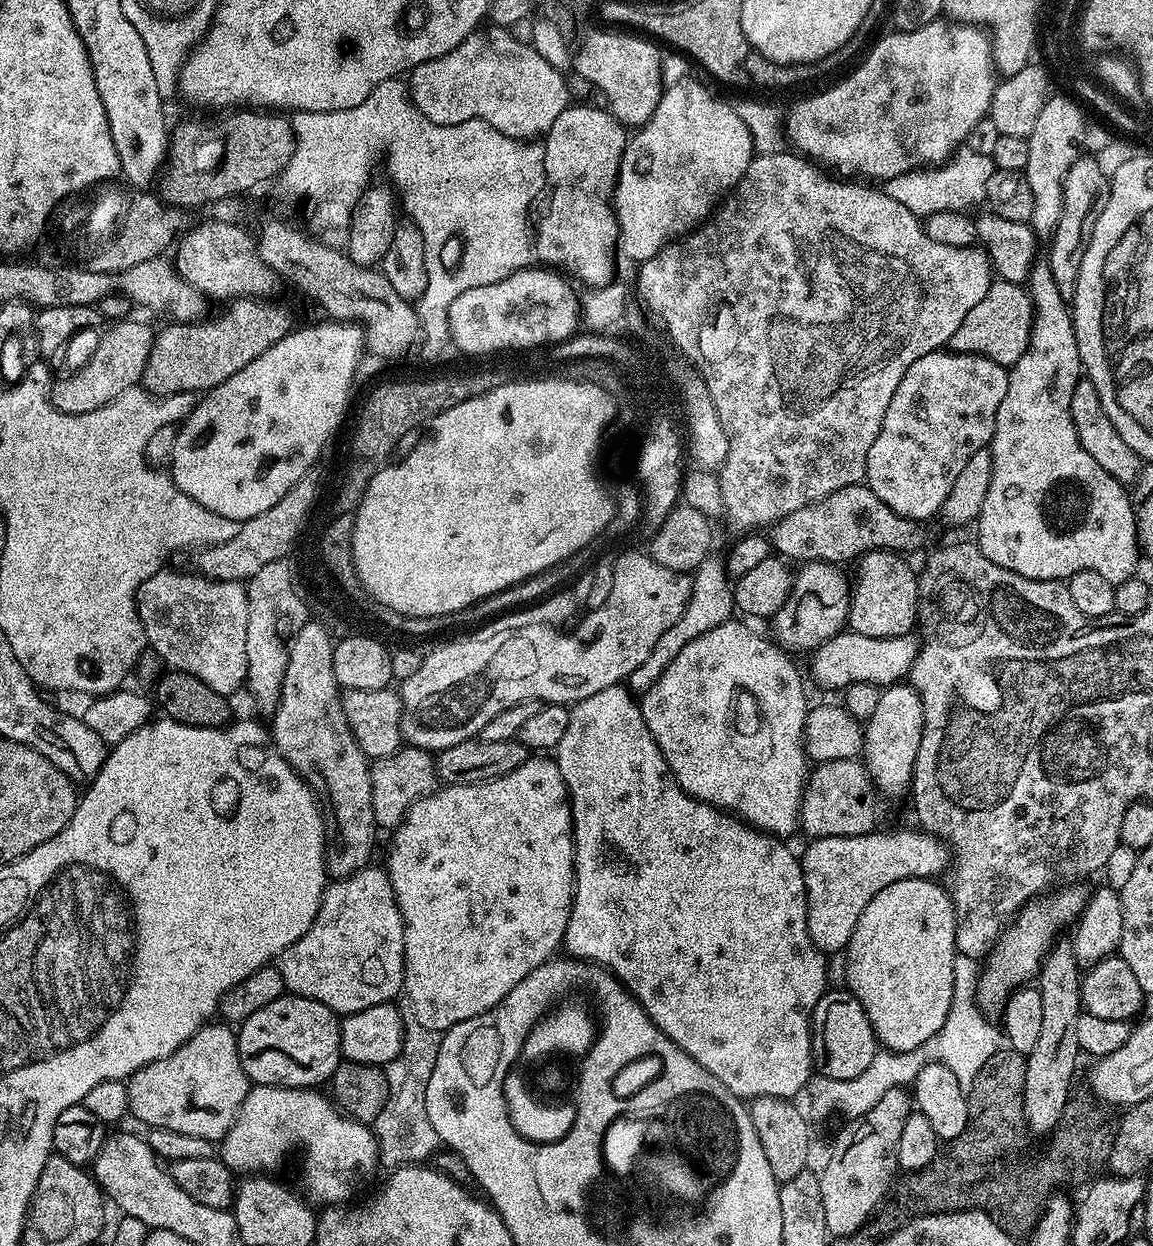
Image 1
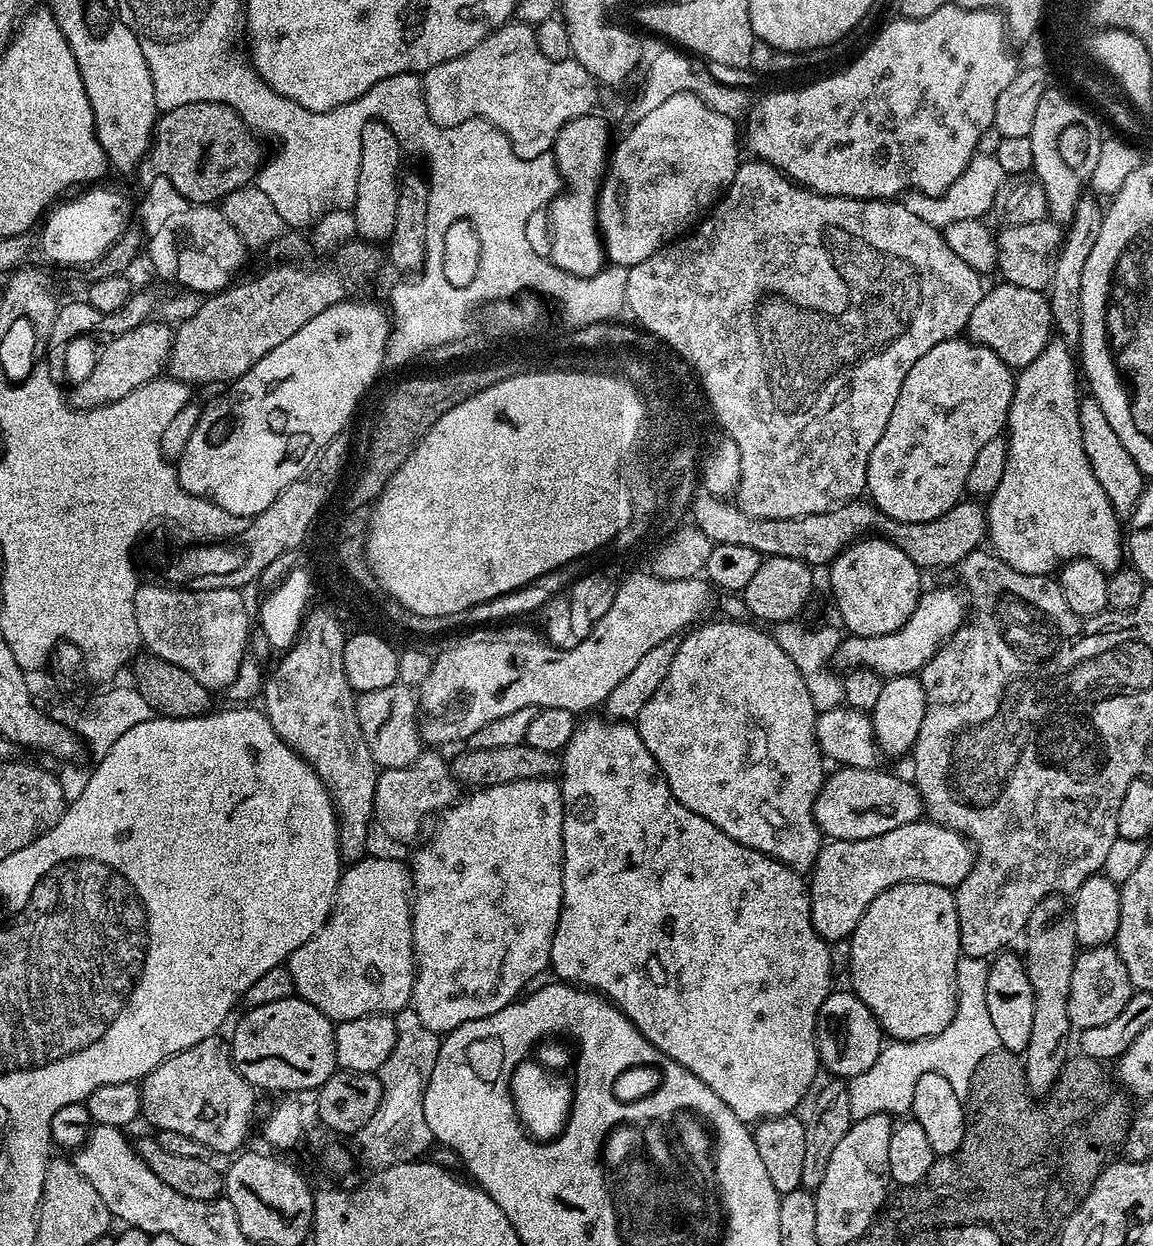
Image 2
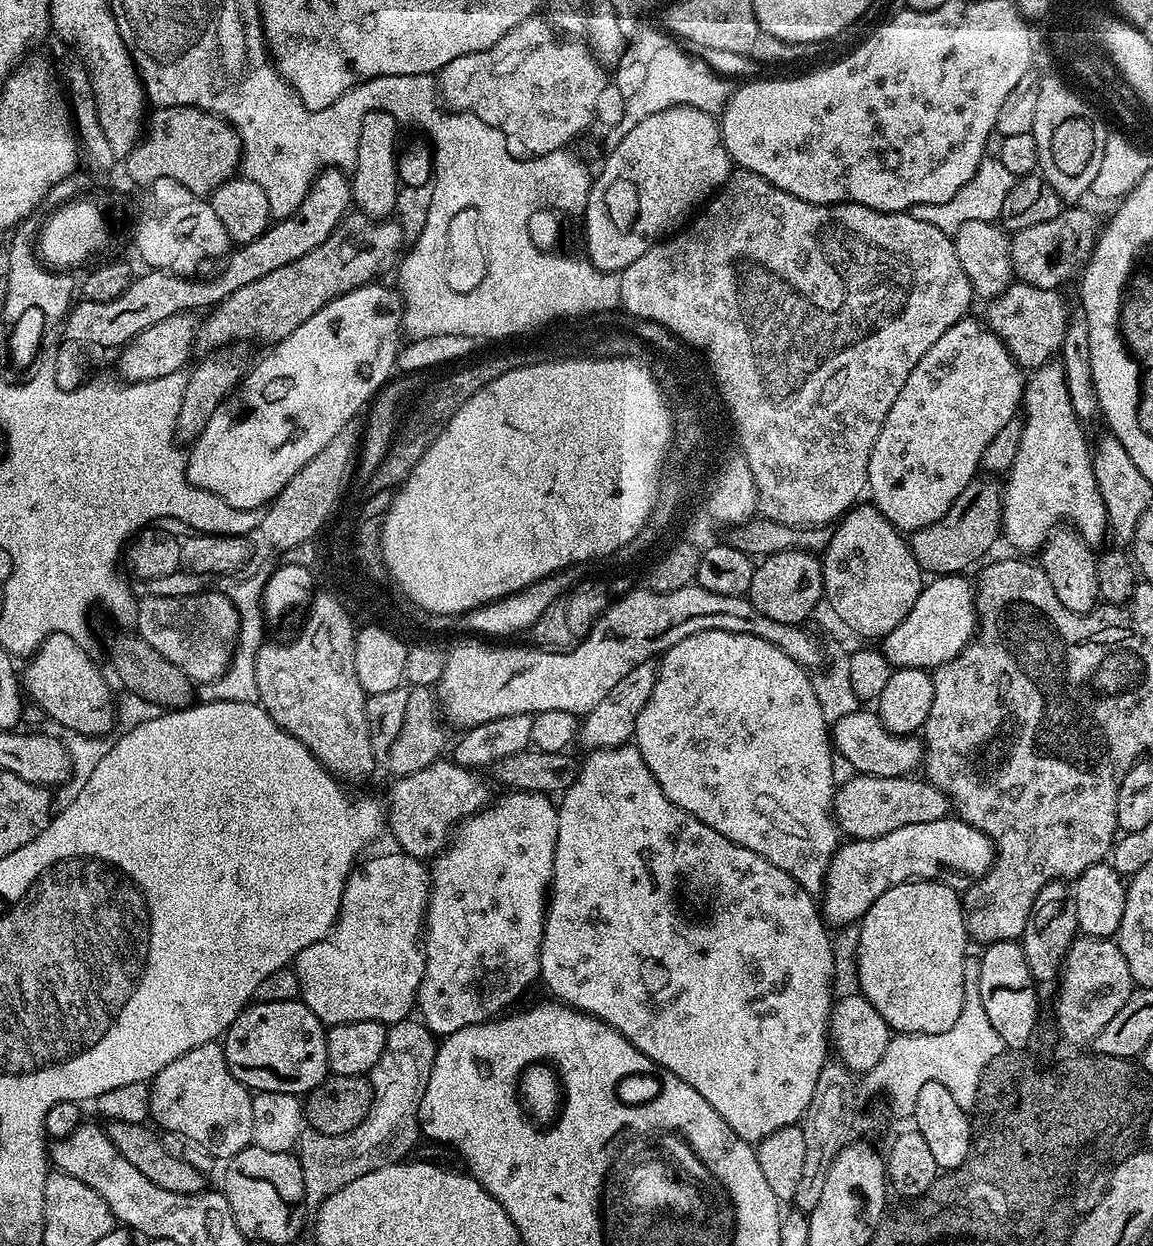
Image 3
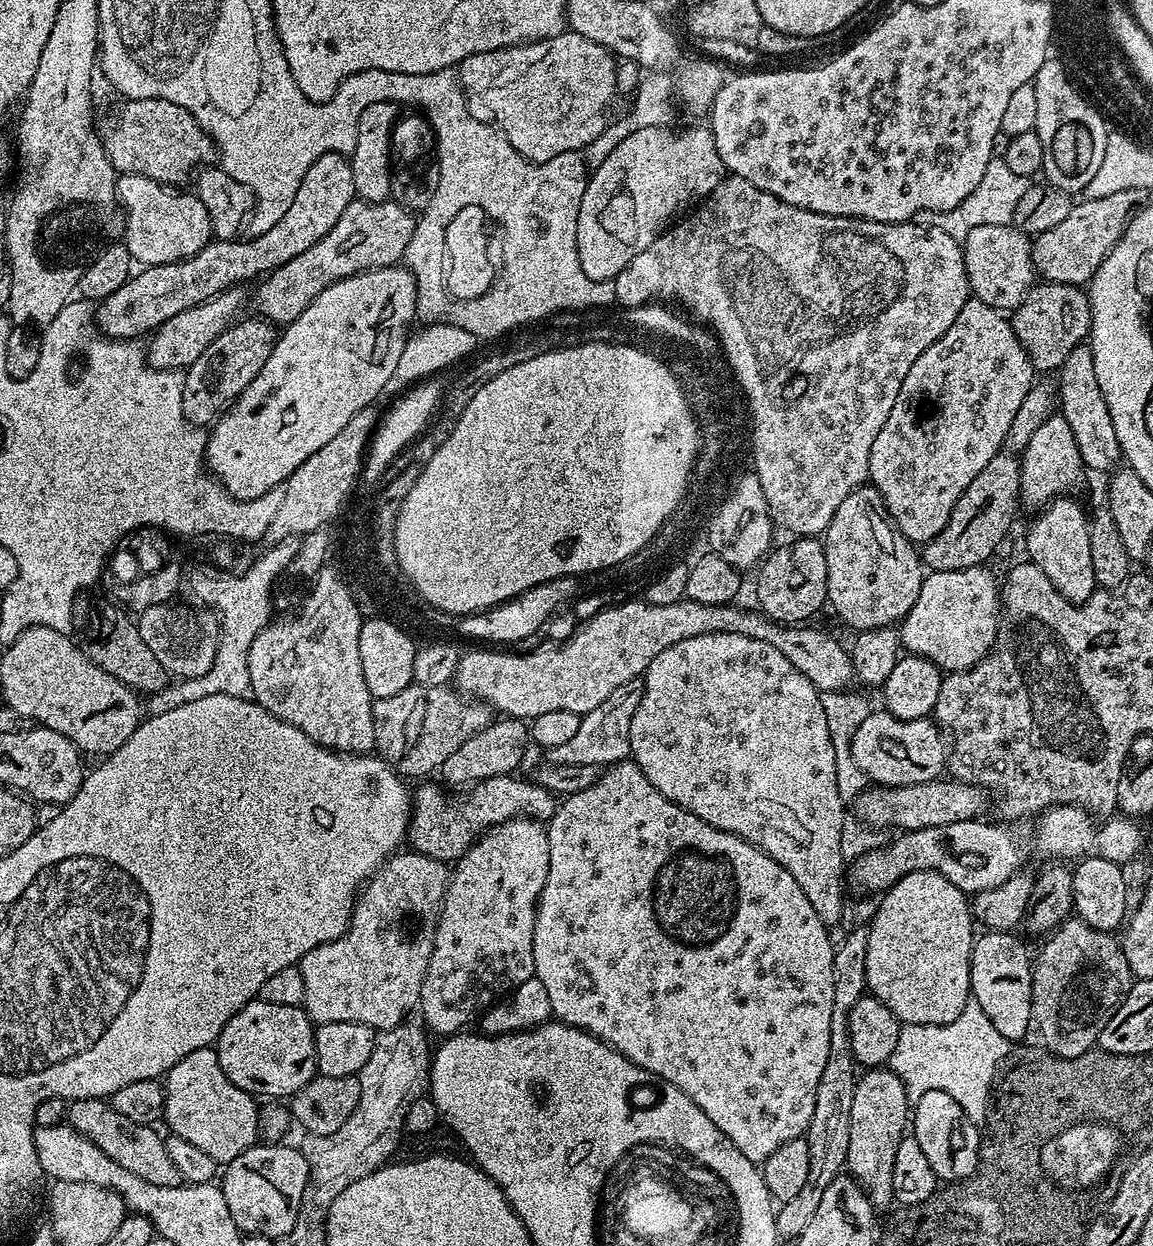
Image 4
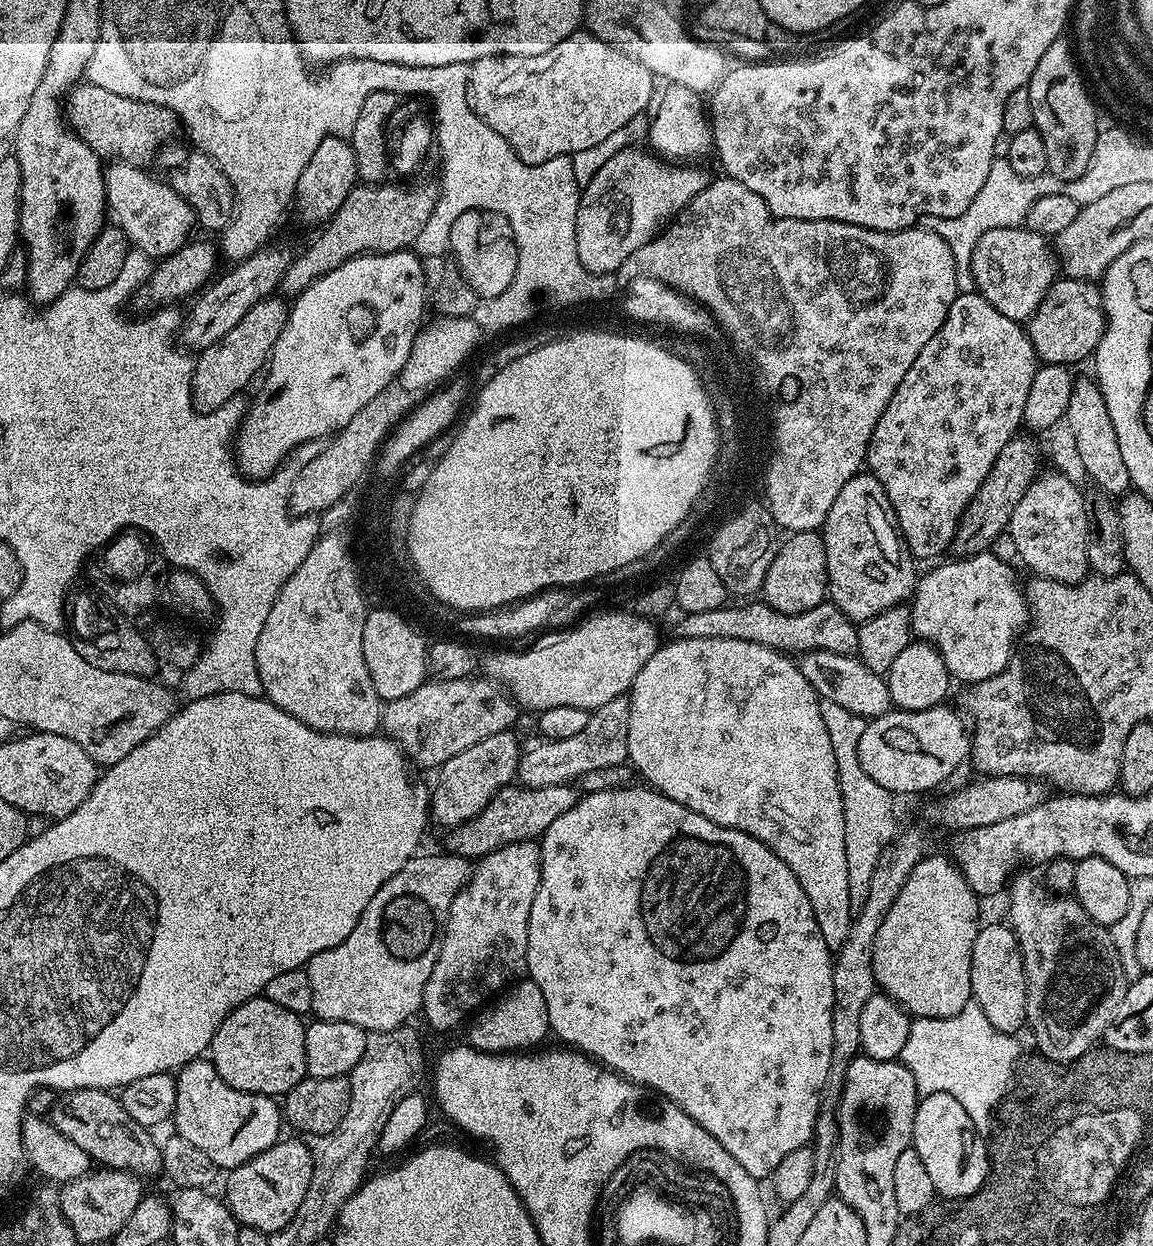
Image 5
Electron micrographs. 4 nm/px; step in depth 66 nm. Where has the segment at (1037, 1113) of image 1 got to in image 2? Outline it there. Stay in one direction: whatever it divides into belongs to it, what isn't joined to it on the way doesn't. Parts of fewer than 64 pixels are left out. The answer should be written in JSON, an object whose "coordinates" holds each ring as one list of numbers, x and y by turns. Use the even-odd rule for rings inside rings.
{"coordinates":[[1057,894,1046,897,1034,910,1028,919,1026,937,1028,941,1024,944,1022,959,1024,969,1028,972,1030,986,1034,986,1034,1027,1030,1030,1030,1046,1023,1052,1024,1073,1028,1088,1033,1094,1046,1094,1056,1081,1060,1078,1060,1073,1064,1070,1064,1063,1070,1059,1068,1052,1068,1035,1074,1032,1070,1022,1070,978,1074,978,1074,962,1078,955,1078,945,1074,934,1074,918,1072,917,1069,905,1064,905,1065,897]]}

